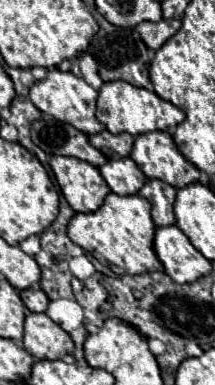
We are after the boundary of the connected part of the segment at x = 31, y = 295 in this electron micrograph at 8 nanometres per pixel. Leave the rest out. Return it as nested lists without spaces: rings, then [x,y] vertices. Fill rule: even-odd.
[[[39,287],[23,289],[23,291],[19,291],[19,297],[21,297],[21,301],[25,303],[25,307],[27,307],[29,311],[33,311],[33,313],[43,313],[43,311],[47,311],[49,299],[47,299],[47,295],[45,295]]]

